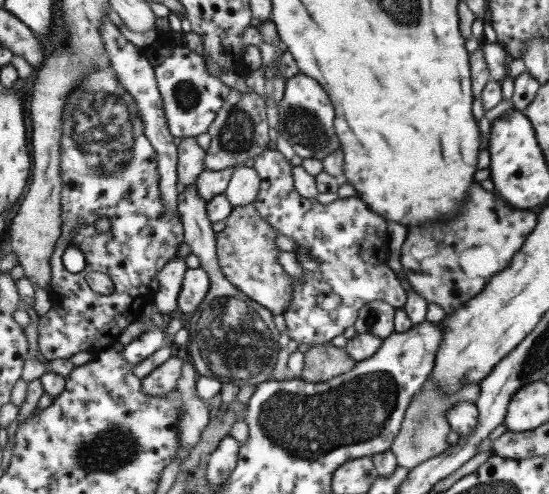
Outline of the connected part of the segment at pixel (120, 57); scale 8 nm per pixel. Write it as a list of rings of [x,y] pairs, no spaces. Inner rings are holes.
[[[108,17],[103,18],[101,35],[106,50],[110,55],[112,69],[121,83],[128,89],[128,92],[136,99],[141,110],[141,118],[145,120],[145,135],[157,150],[159,171],[161,174],[162,198],[167,206],[167,211],[179,216],[178,203],[181,193],[178,188],[179,172],[177,169],[179,163],[179,145],[176,146],[174,135],[168,126],[165,102],[159,89],[155,74],[156,70],[152,62],[149,61],[149,58],[143,53],[143,49],[126,40],[124,34],[118,29],[118,26]]]

